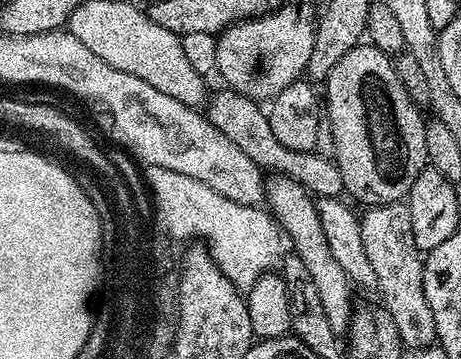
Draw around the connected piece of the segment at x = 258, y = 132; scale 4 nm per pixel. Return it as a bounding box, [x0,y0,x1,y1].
[205,88,344,199]

